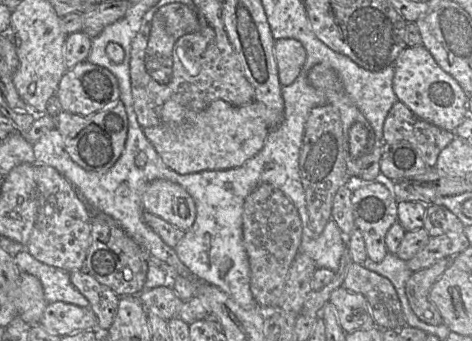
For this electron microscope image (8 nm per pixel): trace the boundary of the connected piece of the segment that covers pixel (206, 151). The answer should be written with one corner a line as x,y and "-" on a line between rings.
168,100
162,108
161,123
143,128
143,132
167,167
178,174
191,174
243,165
261,151
269,129
266,107
257,100
240,107
215,100
201,112

